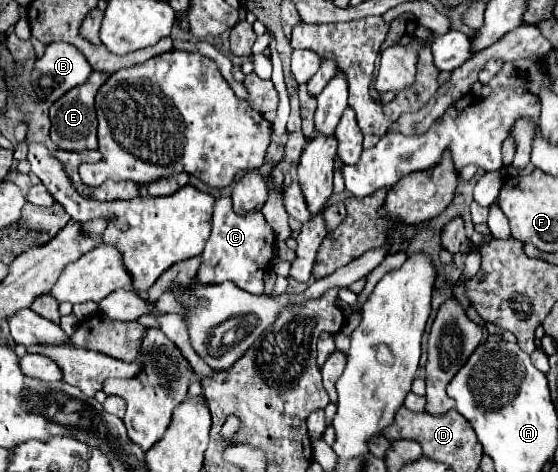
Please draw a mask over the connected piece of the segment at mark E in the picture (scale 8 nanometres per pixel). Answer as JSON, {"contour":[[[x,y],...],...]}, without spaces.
{"contour":[[[94,71],[94,75],[90,75],[90,79],[84,85],[70,89],[66,95],[62,95],[62,99],[52,103],[52,107],[50,107],[50,119],[52,119],[50,137],[56,147],[66,149],[66,151],[98,149],[98,139],[96,139],[96,125],[98,123],[96,123],[96,111],[94,111],[94,95],[106,79],[108,79],[106,73]]]}

